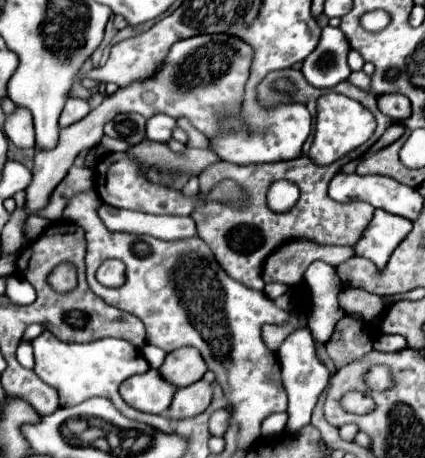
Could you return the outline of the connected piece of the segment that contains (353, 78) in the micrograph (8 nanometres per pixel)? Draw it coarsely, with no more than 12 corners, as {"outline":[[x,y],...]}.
{"outline":[[364,71],[352,73],[348,81],[370,91],[370,77]]}

